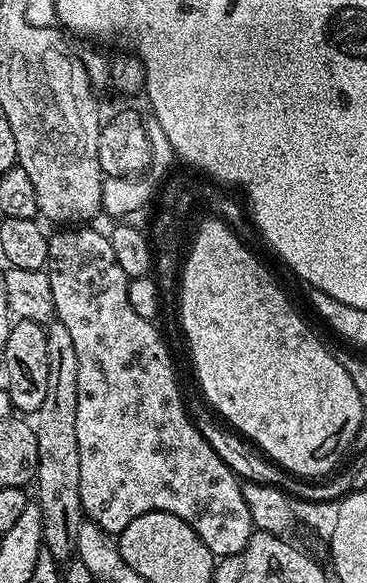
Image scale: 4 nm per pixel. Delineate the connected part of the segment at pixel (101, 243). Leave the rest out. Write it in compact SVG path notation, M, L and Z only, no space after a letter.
M59 228L56 234L52 233L48 237L49 256L45 267L49 276L49 288L53 291L53 304L55 305L54 317L65 324L66 330L73 340L74 351L77 356L77 445L80 453L80 496L83 505L83 513L92 522L96 522L105 532L112 536L118 534L137 516L145 516L145 512L169 512L173 516L181 516L185 524L189 524L205 540L205 548L214 554L216 559L227 558L231 554L241 552L245 544L249 544L253 533L253 525L249 514L249 507L245 504L242 495L240 479L213 452L213 448L205 440L198 425L194 421L187 419L187 410L183 407L183 402L179 399L179 382L175 379L175 366L171 363L171 354L167 351L167 346L163 343L163 338L159 335L156 323L150 318L137 316L133 312L133 304L129 304L128 277L125 272L121 272L121 264L117 264L117 256L113 253L113 244L106 233L99 230L87 230L91 228Z

